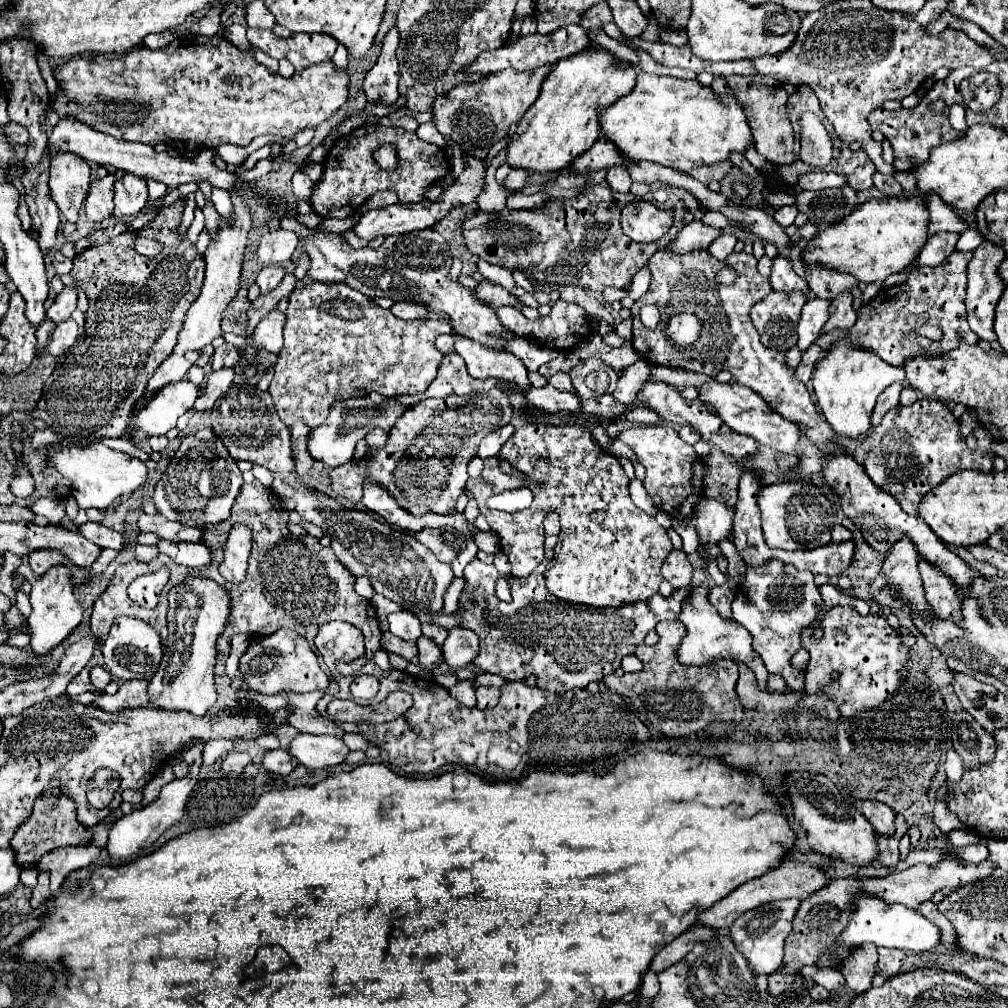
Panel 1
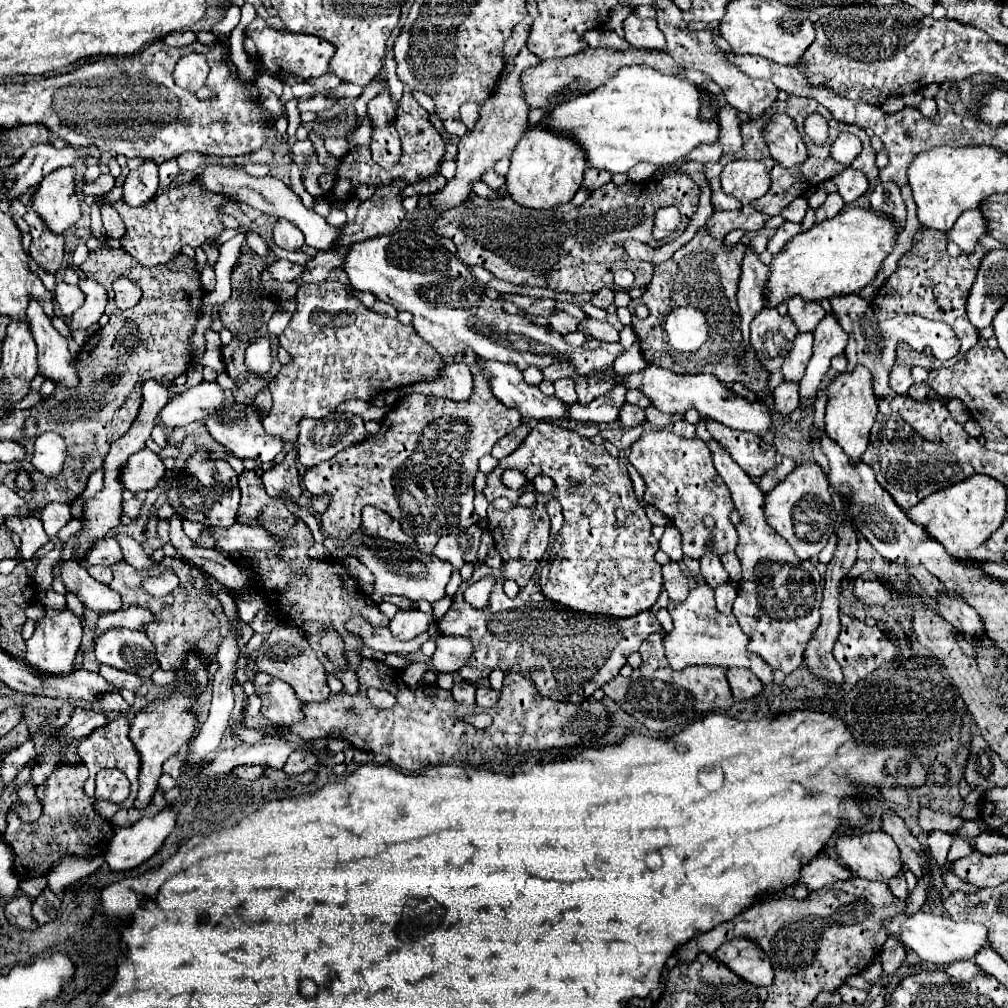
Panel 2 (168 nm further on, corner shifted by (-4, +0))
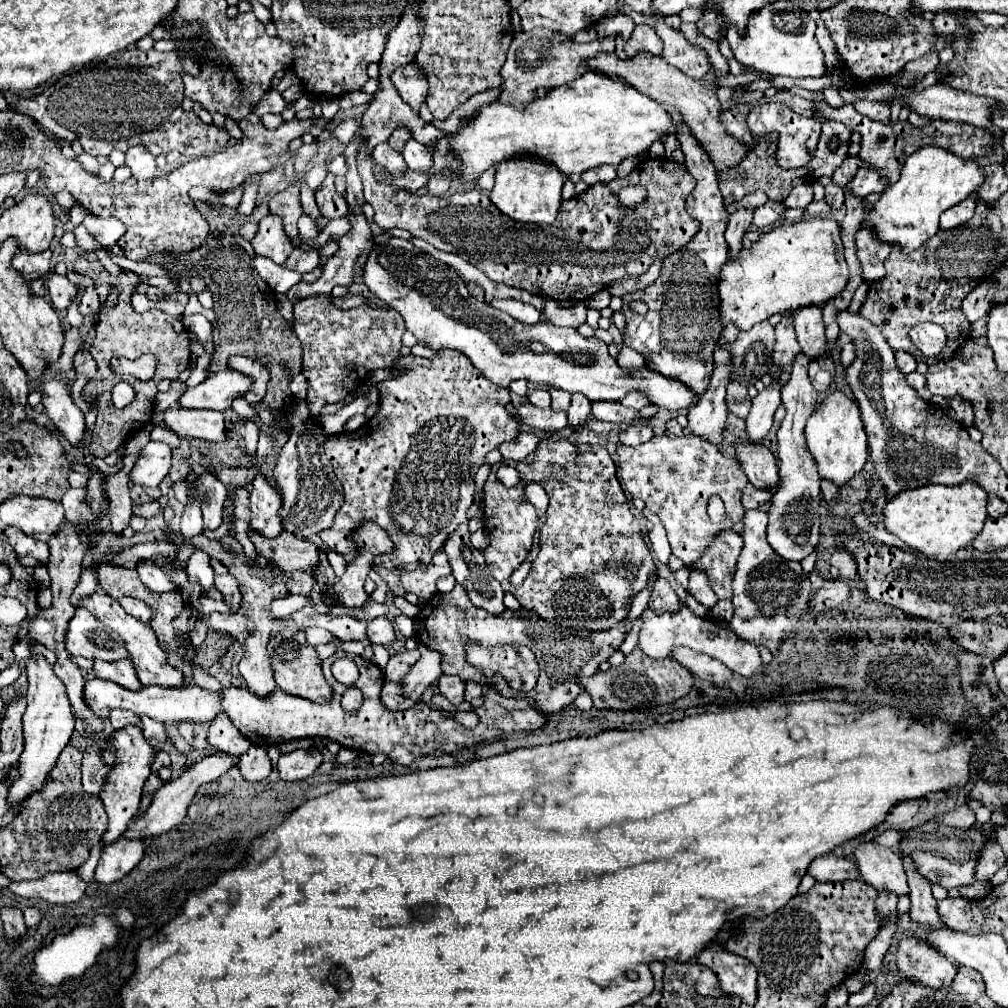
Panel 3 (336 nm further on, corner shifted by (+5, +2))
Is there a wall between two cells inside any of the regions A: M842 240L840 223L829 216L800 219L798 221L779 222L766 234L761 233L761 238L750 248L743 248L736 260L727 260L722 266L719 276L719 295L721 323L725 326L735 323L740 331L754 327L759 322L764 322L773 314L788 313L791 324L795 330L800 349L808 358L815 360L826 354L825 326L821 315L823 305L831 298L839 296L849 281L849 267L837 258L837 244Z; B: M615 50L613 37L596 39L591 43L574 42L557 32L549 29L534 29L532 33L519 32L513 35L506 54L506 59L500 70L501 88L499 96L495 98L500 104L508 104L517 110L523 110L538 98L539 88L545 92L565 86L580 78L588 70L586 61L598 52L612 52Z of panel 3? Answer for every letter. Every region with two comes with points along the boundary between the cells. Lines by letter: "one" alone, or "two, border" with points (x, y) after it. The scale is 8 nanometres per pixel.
A: two, border (818, 305), (806, 305), (787, 312)
B: one

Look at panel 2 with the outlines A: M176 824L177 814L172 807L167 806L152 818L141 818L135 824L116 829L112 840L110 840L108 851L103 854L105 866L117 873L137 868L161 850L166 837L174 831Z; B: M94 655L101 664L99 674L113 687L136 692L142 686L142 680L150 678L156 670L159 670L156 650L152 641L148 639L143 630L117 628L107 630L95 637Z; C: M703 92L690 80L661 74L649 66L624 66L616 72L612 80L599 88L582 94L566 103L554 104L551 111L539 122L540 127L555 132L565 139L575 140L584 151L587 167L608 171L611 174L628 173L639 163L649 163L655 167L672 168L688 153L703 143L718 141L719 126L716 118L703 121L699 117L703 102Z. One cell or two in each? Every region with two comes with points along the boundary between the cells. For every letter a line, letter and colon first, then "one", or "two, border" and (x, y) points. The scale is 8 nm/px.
A: one
B: two, border (101, 665), (111, 665), (120, 670), (135, 673), (142, 678)
C: one

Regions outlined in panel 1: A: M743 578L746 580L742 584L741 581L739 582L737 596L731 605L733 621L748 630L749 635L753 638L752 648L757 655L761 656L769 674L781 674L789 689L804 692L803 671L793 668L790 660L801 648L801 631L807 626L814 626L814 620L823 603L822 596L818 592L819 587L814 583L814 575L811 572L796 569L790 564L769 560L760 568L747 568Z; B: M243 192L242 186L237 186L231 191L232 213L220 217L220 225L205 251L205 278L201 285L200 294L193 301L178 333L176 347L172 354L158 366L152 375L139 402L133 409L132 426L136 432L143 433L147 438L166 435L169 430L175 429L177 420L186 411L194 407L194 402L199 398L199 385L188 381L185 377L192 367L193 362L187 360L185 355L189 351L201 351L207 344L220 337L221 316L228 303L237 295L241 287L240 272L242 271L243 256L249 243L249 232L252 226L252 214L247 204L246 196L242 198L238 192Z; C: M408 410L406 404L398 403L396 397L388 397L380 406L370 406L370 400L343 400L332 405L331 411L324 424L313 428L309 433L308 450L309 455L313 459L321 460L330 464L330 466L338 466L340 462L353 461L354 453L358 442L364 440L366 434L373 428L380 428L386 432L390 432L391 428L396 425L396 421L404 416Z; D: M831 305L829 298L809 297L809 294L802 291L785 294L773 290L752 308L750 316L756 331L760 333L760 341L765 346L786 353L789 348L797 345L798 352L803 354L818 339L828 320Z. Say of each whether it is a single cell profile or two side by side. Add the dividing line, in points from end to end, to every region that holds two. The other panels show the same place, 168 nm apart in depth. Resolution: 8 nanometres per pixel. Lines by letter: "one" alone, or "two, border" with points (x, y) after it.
A: one
B: two, border (185, 378), (166, 383), (149, 398), (142, 401)
C: one
D: two, border (809, 297), (801, 307), (799, 319), (795, 325), (797, 344)

